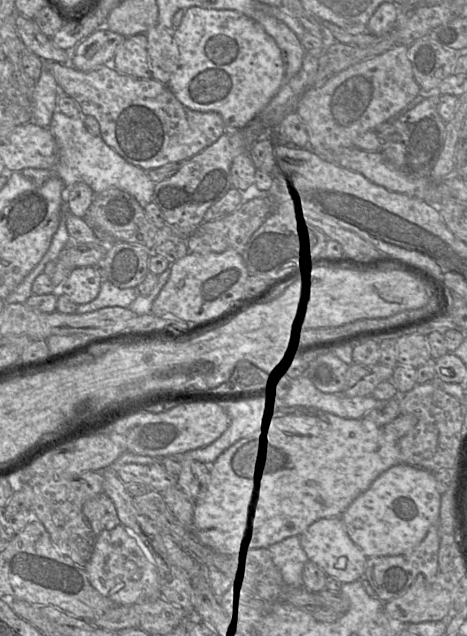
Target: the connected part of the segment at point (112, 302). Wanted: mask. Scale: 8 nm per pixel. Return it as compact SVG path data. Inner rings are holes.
M103 281L98 296L89 303L78 305L76 313L84 314L107 307L129 308L137 297L136 288L121 289Z

